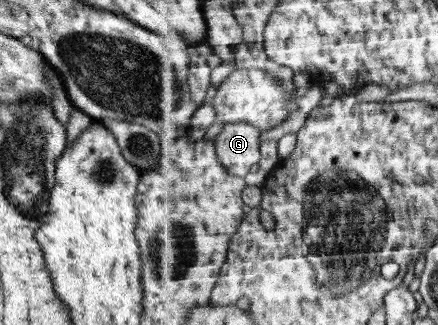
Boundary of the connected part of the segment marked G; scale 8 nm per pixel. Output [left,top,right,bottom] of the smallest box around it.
[215,122,264,178]

